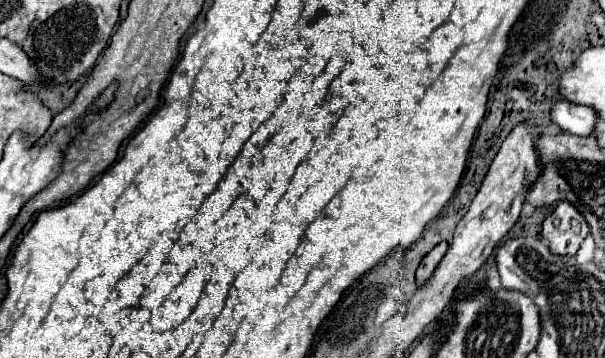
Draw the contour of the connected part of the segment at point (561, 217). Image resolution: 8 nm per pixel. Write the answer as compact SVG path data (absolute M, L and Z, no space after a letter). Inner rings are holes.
M569 202L559 206L543 222L543 238L549 240L549 250L557 256L575 256L581 242L589 234L585 218Z

